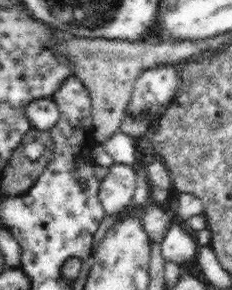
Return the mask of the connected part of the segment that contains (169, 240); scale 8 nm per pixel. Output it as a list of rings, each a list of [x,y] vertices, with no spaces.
[[[173,224],[160,242],[162,257],[167,262],[175,262],[182,267],[191,265],[196,258],[199,245],[191,234]]]

